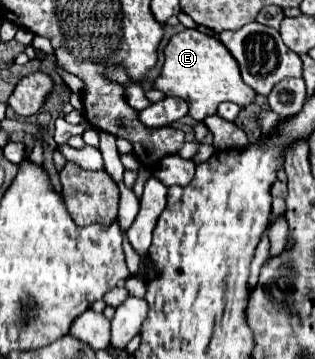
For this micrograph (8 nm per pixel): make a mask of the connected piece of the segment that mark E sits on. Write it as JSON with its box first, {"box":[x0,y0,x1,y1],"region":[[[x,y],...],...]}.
{"box":[154,30,256,122],"region":[[[182,30],[174,34],[166,46],[166,62],[162,68],[162,74],[154,82],[156,90],[162,90],[166,96],[178,96],[188,102],[190,116],[198,122],[202,122],[206,116],[216,114],[216,108],[220,102],[234,102],[238,106],[248,106],[254,102],[256,92],[244,84],[238,62],[226,46],[200,30]]]}

